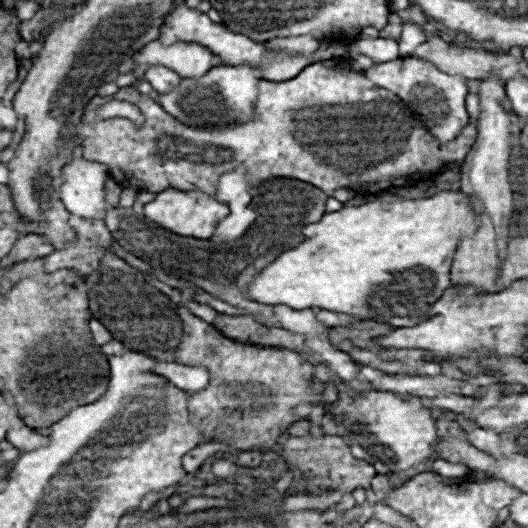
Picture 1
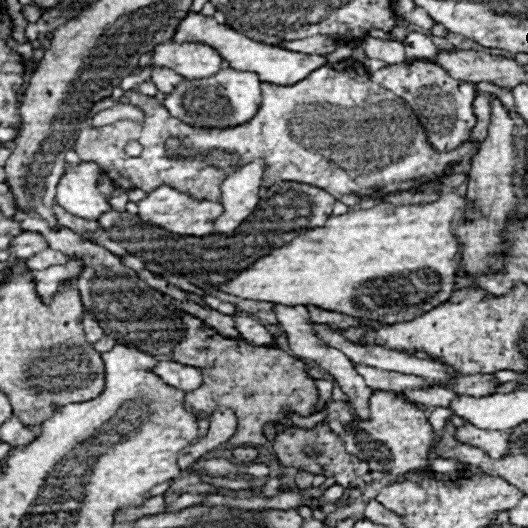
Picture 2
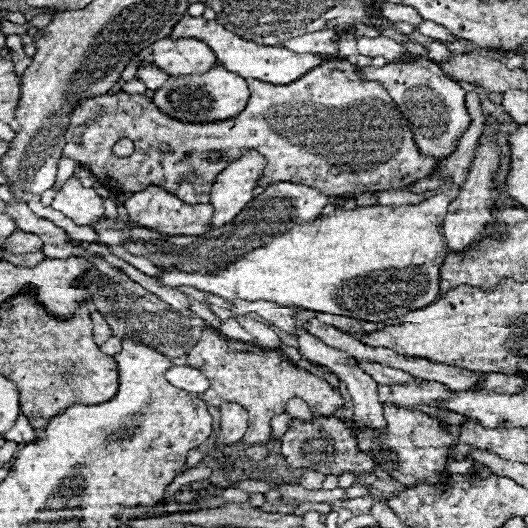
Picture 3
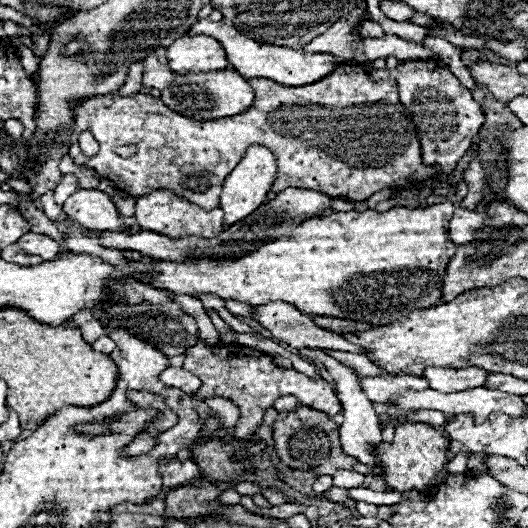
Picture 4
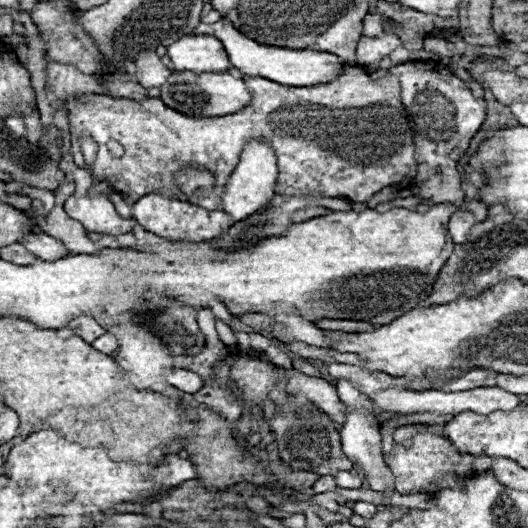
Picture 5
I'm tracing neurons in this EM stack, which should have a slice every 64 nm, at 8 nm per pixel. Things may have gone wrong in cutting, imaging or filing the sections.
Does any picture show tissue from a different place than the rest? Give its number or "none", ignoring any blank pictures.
none

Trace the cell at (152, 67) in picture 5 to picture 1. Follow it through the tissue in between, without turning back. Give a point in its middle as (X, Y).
(164, 81)

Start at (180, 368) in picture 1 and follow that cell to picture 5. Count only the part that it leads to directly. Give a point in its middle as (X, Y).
(192, 383)

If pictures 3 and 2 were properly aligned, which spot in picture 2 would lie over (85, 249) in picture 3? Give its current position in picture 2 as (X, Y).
(94, 250)

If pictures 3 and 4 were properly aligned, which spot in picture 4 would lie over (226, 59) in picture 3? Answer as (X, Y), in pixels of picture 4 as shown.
(235, 60)

